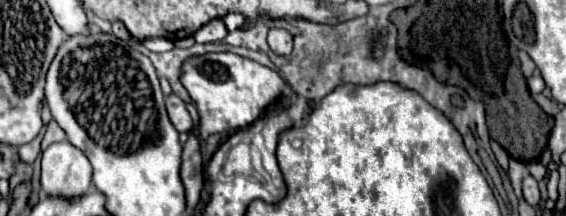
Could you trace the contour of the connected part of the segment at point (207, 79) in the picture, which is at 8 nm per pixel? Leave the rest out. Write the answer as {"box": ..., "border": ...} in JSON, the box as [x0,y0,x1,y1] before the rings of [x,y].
{"box":[180,53,286,137],"border":[[[204,53],[188,57],[182,63],[180,83],[200,113],[202,137],[252,125],[262,115],[262,111],[282,95],[282,89],[286,85],[276,71],[236,53]]]}

